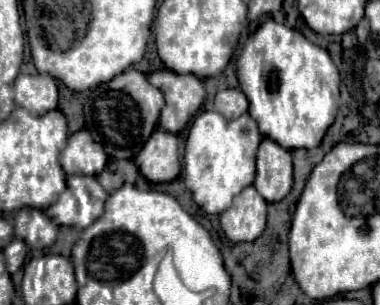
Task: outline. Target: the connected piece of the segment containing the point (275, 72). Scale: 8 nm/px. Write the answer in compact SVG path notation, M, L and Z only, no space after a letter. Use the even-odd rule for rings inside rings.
M266 20L246 42L244 52L240 54L236 62L238 70L238 80L240 80L240 90L248 96L250 100L250 116L258 122L258 128L262 136L272 138L280 146L288 150L296 148L316 148L330 124L336 118L338 112L338 100L340 100L340 74L334 62L330 60L328 51L316 44L312 44L302 32L297 29L288 28L284 24L278 24L274 20Z

